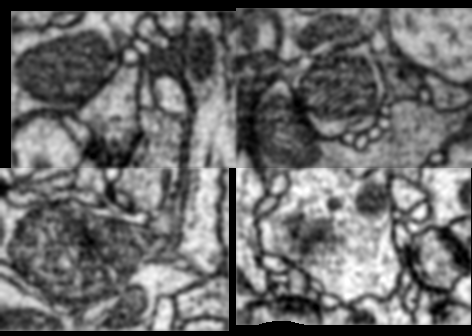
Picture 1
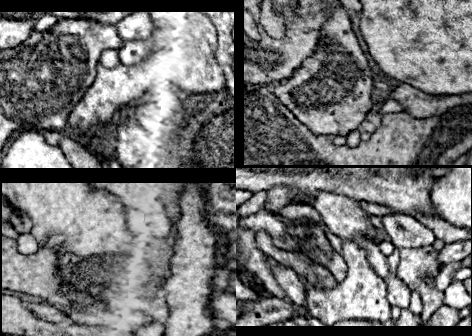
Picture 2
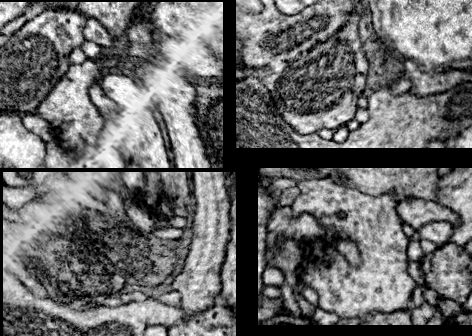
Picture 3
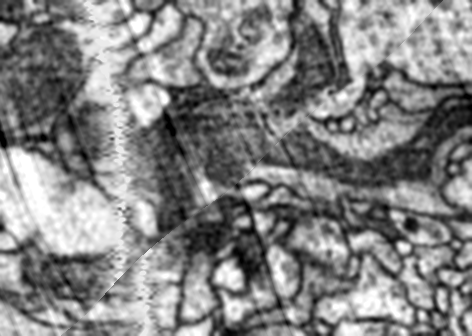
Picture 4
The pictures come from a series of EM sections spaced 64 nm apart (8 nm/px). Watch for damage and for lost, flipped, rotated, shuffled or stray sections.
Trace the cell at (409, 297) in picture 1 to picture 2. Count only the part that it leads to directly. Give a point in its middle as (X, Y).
(408, 321)

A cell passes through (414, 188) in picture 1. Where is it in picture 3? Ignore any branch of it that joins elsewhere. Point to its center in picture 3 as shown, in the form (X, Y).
(416, 212)

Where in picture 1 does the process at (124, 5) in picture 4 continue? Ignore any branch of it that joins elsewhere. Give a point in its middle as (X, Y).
(147, 30)

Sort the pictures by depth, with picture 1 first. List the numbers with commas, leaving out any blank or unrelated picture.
1, 3, 2, 4

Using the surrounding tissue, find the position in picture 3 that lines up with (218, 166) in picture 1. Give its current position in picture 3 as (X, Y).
(205, 189)

